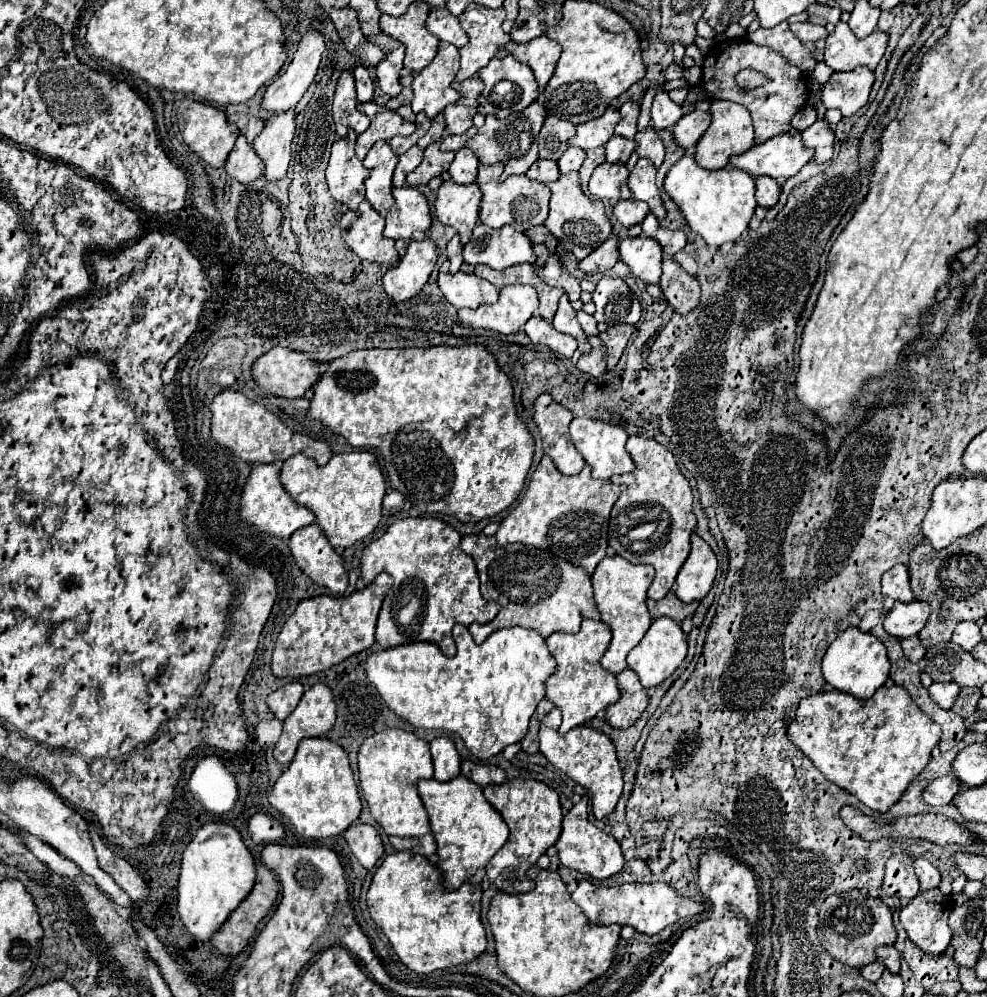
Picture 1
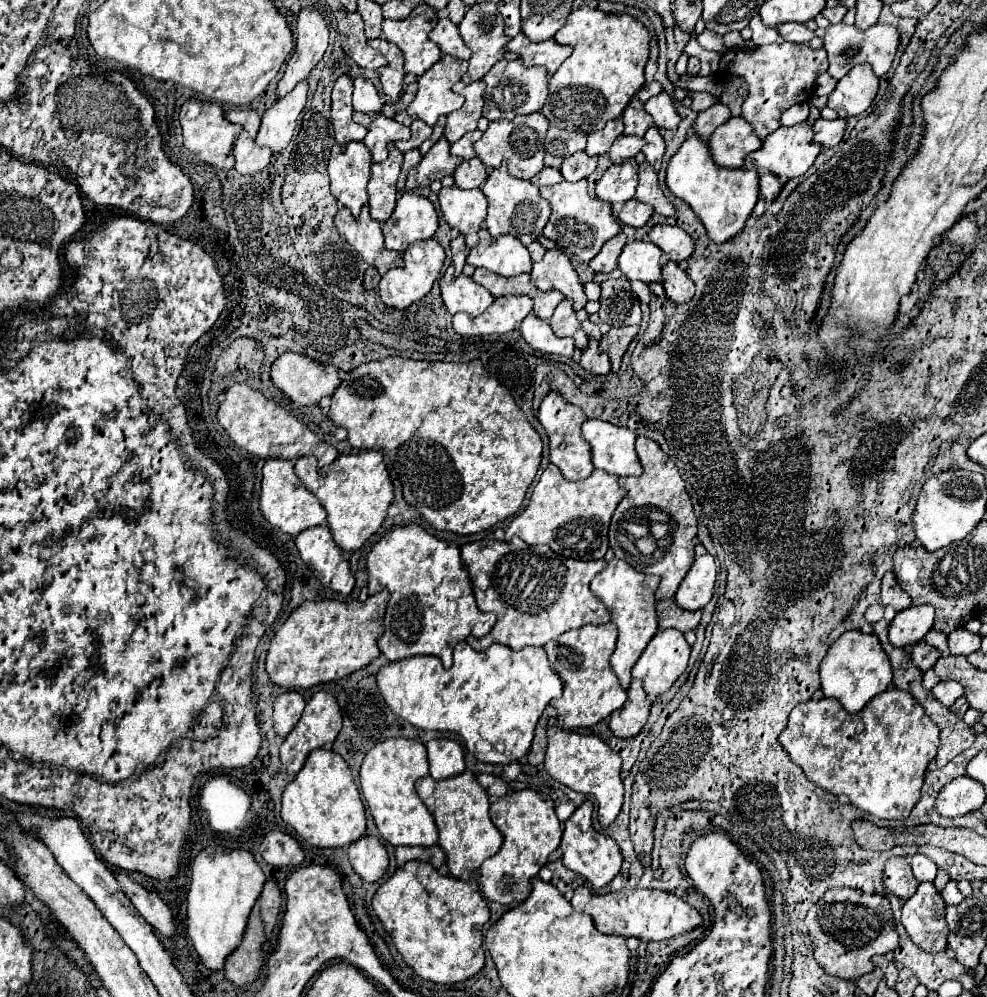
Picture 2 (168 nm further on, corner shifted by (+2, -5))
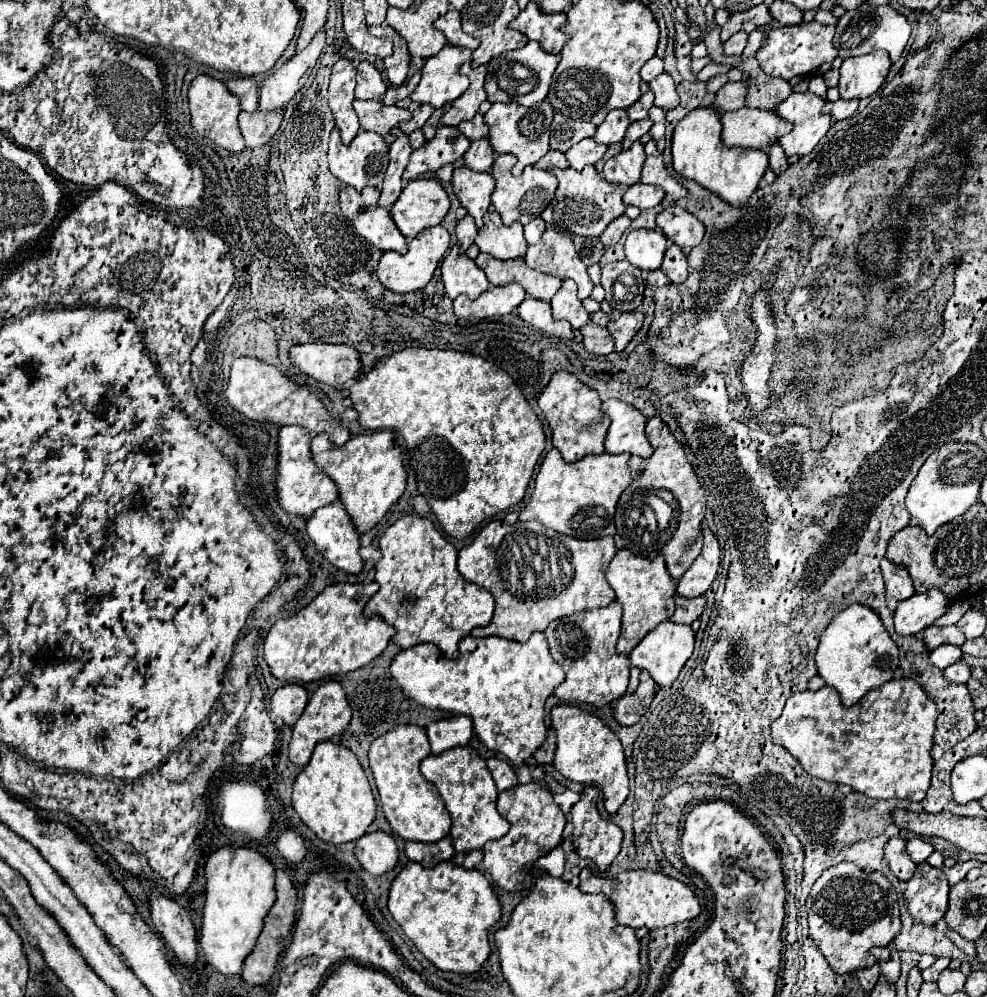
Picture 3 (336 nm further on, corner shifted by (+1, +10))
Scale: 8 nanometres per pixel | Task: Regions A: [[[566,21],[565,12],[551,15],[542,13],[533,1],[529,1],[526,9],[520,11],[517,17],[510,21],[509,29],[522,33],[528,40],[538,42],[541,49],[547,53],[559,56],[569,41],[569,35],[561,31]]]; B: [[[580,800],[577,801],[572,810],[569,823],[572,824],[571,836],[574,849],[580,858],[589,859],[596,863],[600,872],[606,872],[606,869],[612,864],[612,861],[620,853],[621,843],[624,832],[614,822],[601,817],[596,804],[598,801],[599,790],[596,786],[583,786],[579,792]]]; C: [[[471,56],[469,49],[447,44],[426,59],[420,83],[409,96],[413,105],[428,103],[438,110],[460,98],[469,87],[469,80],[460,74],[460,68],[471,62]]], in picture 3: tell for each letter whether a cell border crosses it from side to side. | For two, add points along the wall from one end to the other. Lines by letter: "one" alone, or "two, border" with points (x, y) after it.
A: one
B: one
C: one

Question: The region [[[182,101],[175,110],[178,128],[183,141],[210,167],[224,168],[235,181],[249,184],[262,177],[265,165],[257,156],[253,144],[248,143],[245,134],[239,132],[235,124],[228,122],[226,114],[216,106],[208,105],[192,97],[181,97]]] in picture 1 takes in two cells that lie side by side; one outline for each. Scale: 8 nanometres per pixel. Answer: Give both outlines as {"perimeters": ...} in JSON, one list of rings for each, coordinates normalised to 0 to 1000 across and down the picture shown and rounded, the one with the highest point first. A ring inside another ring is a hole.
{"perimeters":[[[[183,97],[183,99],[177,114],[185,141],[213,168],[227,169],[228,160],[243,135],[241,128],[238,124],[232,123],[229,114],[219,106],[211,105],[195,97]]],[[[244,133],[228,160],[227,172],[238,182],[252,185],[265,178],[267,168],[266,160],[258,153],[256,144],[251,143],[248,134]]]]}

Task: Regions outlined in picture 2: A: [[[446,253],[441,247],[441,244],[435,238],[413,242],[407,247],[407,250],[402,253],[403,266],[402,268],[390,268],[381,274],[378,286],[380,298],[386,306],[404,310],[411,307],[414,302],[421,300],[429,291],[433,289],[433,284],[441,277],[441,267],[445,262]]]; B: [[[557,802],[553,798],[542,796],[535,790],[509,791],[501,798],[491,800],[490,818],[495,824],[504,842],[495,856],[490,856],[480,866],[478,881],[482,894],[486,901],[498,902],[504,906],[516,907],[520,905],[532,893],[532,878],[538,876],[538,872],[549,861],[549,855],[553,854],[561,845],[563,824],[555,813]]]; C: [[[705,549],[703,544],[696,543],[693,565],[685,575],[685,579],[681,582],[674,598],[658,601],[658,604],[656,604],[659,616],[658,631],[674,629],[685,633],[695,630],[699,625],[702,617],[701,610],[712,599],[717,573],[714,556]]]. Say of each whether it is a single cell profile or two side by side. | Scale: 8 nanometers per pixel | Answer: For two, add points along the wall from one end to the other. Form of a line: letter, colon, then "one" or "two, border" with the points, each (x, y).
A: one
B: one
C: two, border (673, 598), (682, 609), (700, 611)

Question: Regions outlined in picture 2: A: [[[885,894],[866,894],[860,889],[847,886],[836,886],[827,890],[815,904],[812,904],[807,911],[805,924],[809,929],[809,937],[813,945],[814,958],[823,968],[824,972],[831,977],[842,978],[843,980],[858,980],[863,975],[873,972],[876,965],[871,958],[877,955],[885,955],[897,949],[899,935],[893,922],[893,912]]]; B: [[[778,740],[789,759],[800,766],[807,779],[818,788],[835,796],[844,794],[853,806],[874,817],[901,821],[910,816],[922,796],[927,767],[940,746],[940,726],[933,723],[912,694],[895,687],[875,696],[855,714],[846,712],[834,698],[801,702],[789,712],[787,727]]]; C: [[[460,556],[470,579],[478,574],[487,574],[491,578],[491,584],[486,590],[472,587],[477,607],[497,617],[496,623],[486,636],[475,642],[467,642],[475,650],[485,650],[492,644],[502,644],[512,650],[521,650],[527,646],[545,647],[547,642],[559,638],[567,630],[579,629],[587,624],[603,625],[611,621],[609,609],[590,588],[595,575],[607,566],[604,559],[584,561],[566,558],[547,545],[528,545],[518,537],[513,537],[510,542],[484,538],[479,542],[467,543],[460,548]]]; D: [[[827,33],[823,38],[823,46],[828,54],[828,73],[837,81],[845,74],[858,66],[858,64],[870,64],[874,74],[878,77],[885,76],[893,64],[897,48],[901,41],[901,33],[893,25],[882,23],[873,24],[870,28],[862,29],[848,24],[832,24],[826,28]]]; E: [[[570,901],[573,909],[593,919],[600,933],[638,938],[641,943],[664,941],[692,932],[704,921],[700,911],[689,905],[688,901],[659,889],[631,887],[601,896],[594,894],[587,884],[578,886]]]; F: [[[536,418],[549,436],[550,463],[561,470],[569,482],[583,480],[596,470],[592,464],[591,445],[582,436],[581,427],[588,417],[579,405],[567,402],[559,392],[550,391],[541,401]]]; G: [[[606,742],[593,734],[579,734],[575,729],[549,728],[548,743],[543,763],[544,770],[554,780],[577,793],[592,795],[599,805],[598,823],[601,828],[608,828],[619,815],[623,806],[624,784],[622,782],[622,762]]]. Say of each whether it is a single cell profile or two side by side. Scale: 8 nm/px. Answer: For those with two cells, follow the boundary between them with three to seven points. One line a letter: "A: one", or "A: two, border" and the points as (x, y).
A: one
B: one
C: one
D: one
E: one
F: one
G: one

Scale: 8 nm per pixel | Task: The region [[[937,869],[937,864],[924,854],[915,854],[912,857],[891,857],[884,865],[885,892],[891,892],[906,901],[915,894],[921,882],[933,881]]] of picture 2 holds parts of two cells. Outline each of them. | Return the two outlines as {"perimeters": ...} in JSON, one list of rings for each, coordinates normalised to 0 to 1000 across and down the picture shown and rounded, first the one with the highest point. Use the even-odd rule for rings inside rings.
{"perimeters":[[[[927,857],[922,860],[922,868],[925,879],[927,879],[928,883],[932,886],[945,884],[950,872],[949,867],[941,862],[941,860],[936,859],[936,857]]],[[[903,860],[896,868],[895,888],[897,895],[903,895],[913,903],[923,901],[932,885],[925,879],[922,860]]]]}

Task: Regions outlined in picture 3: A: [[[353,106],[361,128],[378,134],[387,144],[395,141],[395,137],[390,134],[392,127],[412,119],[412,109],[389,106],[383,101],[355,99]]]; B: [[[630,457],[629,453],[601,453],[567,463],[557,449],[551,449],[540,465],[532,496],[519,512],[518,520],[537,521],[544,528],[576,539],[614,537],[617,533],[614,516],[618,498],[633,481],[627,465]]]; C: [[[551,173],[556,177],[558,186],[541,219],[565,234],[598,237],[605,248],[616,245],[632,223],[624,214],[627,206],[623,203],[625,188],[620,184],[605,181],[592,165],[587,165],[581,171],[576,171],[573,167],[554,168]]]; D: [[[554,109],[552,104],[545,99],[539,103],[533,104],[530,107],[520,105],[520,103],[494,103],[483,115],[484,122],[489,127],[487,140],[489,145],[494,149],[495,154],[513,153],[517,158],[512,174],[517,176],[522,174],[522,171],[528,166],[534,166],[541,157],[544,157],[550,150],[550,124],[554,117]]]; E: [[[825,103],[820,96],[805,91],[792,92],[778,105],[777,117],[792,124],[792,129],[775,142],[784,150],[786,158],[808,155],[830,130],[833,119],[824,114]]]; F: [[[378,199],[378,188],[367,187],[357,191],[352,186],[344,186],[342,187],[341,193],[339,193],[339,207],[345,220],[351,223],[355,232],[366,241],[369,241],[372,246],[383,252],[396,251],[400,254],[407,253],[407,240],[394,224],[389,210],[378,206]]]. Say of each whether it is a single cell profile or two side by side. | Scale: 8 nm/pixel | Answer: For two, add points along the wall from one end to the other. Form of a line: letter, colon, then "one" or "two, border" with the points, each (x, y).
A: one
B: one
C: two, border (623, 214), (614, 218), (603, 229), (599, 238)
D: one
E: one
F: one

